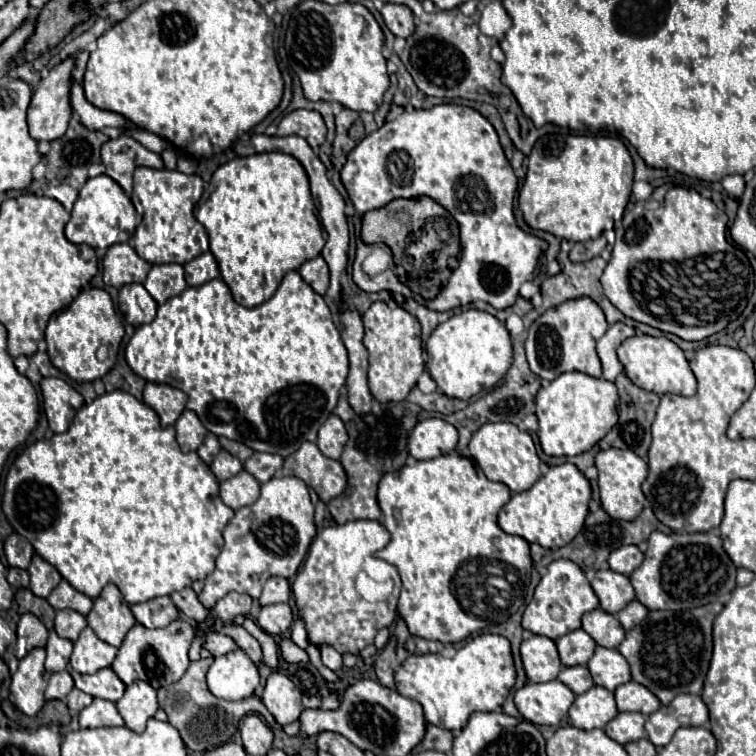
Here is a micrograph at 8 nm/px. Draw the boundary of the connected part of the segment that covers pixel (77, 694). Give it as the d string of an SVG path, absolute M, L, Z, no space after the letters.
M73 689L73 691L67 695L67 707L69 707L71 711L81 711L81 709L85 709L91 701L93 701L93 697L87 695L87 693L83 693L83 691L79 691L79 689Z

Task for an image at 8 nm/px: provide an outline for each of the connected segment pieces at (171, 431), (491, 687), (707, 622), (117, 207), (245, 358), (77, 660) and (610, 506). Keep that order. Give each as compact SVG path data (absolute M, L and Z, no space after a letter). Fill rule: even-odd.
M111 391L97 397L91 405L83 405L77 411L71 427L65 433L53 435L51 439L35 441L33 445L25 447L7 471L1 505L13 531L23 535L33 545L35 553L43 557L47 563L51 563L61 573L61 577L69 581L77 591L85 593L91 599L97 599L107 583L115 583L123 593L127 605L143 603L159 595L171 595L173 591L181 591L189 587L197 579L205 579L215 569L215 559L223 547L223 535L221 535L223 527L233 517L233 509L229 509L219 497L219 481L211 473L211 469L199 459L197 453L183 453L175 441L175 427L163 429L159 425L157 413L153 413L149 405L141 403L127 391Z
M493 633L473 637L453 657L443 657L441 653L409 655L395 673L397 691L421 703L425 721L453 733L459 733L475 711L501 711L501 705L513 685L515 665L509 641Z
M709 603L679 611L679 633L675 611L649 611L647 619L627 631L623 643L617 647L631 667L633 681L645 685L663 705L669 705L669 701L681 693L699 695L711 661L711 625L721 609L721 603Z
M99 175L99 177L89 179L79 189L79 197L73 205L71 219L65 225L65 237L77 245L85 243L93 249L97 249L97 247L107 249L115 243L129 243L139 221L135 207L131 203L131 199L125 195L125 191L111 177Z
M289 271L277 293L265 301L263 305L259 307L253 307L253 309L247 309L239 303L233 301L231 297L231 291L229 287L221 281L221 279L213 279L205 285L199 285L199 287L187 287L183 293L179 293L177 297L171 297L167 303L159 305L157 307L157 315L155 319L149 323L149 325L141 325L135 335L129 339L127 347L125 347L125 359L129 363L129 367L135 371L135 375L143 377L145 381L149 383L165 383L165 385L171 385L175 389L181 389L187 393L189 401L187 401L187 409L195 411L201 419L201 423L205 425L205 429L213 435L223 435L227 439L233 439L233 441L241 441L245 445L249 445L253 451L267 451L267 453L277 453L281 457L289 457L291 453L295 453L305 441L315 441L317 439L317 431L319 427L327 421L327 417L333 413L335 405L337 405L337 397L339 397L339 389L343 387L345 379L347 379L347 371L349 371L349 359L347 359L347 349L341 341L341 333L339 329L335 327L333 323L333 313L329 309L329 305L325 303L325 299L315 293L303 279L297 271ZM217 403L223 403L227 409L217 413Z
M85 627L79 639L73 643L71 667L77 673L97 673L99 669L111 667L117 649L105 641L101 641L91 627Z
M607 449L599 451L595 457L595 467L599 471L599 493L601 493L601 505L613 519L625 519L633 521L645 503L645 495L641 491L641 483L647 477L647 463L635 455L629 449Z

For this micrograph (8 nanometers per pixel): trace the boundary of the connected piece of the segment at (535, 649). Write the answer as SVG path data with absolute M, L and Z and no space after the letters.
M533 635L521 643L521 661L531 683L547 683L561 671L557 647L549 637Z

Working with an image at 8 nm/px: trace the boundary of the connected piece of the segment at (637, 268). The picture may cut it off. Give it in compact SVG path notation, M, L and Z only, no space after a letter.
M673 187L667 191L659 209L647 209L645 201L637 201L633 211L623 215L621 231L617 231L611 261L607 263L601 283L607 299L629 319L673 333L685 341L701 341L725 329L735 321L749 297L753 295L753 269L747 255L727 243L727 215L711 199L701 197L695 189Z

